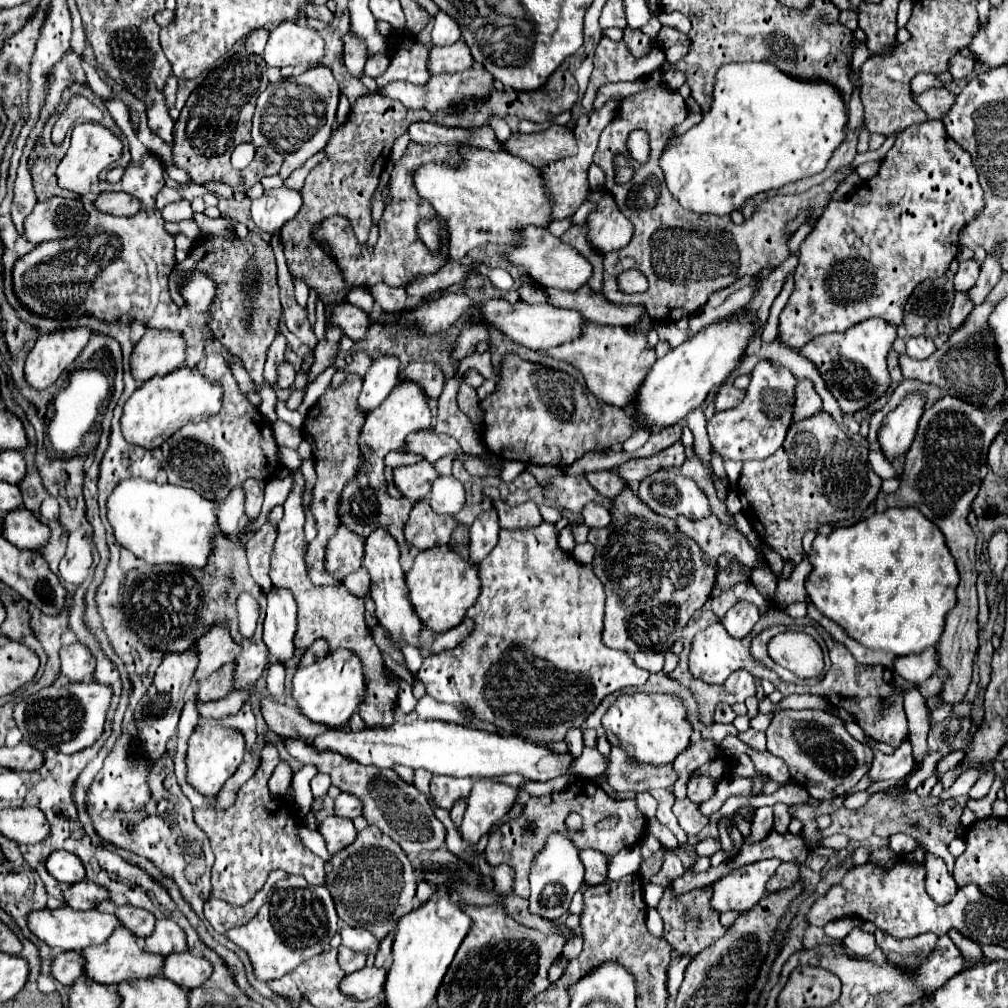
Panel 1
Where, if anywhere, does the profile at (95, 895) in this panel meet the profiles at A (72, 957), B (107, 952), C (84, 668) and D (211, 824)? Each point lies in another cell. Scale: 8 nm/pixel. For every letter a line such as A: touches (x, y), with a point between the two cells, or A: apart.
A: apart
B: apart
C: apart
D: apart

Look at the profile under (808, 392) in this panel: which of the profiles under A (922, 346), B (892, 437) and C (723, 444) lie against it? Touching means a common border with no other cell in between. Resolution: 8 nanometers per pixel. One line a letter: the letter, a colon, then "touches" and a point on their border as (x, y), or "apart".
A: apart
B: apart
C: touches (794, 399)

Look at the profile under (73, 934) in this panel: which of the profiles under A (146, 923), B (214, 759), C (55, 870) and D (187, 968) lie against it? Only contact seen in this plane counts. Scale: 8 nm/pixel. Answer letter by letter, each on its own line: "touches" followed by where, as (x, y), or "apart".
A: touches (111, 914)
B: apart
C: apart
D: apart

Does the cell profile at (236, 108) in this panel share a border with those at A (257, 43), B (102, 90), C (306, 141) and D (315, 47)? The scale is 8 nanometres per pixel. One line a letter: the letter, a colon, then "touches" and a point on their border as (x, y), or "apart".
A: touches (252, 52)
B: apart
C: touches (254, 111)
D: touches (264, 60)

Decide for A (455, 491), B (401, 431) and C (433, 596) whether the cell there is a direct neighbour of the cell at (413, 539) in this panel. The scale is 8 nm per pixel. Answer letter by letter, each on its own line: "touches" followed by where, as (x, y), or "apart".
A: touches (437, 512)
B: touches (405, 525)
C: touches (433, 547)

